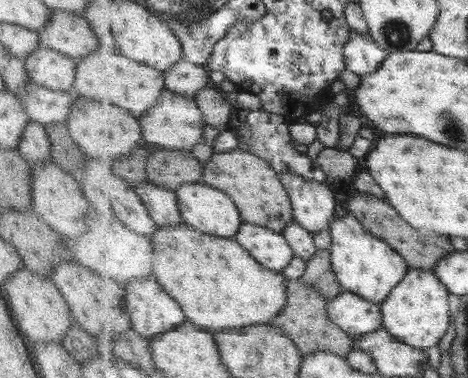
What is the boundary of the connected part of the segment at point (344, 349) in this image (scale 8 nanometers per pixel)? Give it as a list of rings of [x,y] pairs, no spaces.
[[[299,279],[287,280],[287,306],[279,316],[271,318],[274,327],[280,328],[295,341],[303,356],[315,352],[331,352],[346,357],[353,349],[353,338],[349,336],[335,321],[329,318],[328,300],[319,294],[315,288],[303,284]]]

